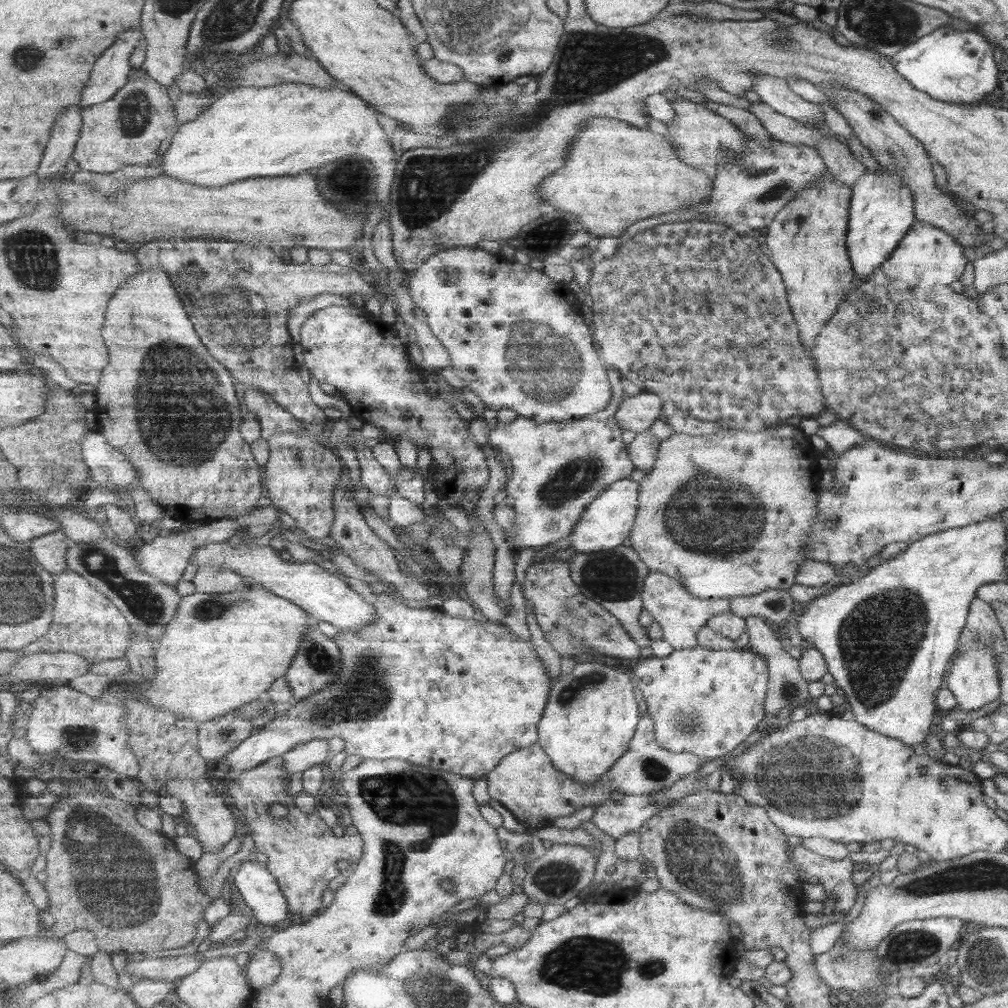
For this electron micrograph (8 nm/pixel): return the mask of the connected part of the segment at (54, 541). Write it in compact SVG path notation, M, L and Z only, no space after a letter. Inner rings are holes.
M62 530L31 542L34 554L46 570L58 575L69 569L68 553L72 542Z

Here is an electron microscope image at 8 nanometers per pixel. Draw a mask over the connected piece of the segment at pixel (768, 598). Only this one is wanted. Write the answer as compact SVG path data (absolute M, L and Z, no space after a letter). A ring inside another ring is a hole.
M768 589L757 595L730 598L730 613L747 619L758 616L778 625L786 625L795 600L785 590Z

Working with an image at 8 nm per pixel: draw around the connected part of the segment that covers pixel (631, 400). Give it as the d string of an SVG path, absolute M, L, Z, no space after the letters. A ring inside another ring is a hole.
M641 392L633 397L628 396L617 414L617 419L625 430L637 434L650 431L664 418L664 399L658 393Z

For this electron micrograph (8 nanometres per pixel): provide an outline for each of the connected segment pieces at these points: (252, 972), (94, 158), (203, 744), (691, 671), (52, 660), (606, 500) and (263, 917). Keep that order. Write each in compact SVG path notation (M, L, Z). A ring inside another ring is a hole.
M269 948L254 952L249 965L247 977L256 991L276 984L283 972L281 957Z
M143 66L133 69L130 82L119 90L112 100L85 107L83 115L85 123L73 158L82 169L97 173L113 173L126 166L157 164L168 143L178 134L182 125L179 121L174 93L154 80Z
M239 712L204 722L199 726L200 753L212 764L226 765L226 760L255 732L258 726Z
M699 644L696 648L675 650L671 656L650 656L634 662L632 674L643 703L645 713L654 720L658 744L670 752L690 752L702 762L728 755L742 744L760 720L764 720L764 696L767 694L769 672L764 657L748 649L710 650Z
M66 651L41 652L40 654L23 655L20 662L17 662L13 670L7 672L5 676L14 677L14 682L27 682L32 684L45 682L48 685L53 685L56 683L67 683L75 678L80 678L80 676L91 672L90 668L92 668L91 660L78 653Z
M631 477L628 480L620 480L618 483L614 483L590 504L571 536L572 546L576 548L577 553L593 553L624 546L626 540L632 538L640 507L640 482L633 480Z
M255 860L244 861L235 876L235 884L254 910L255 924L260 928L271 928L290 920L288 897L267 864Z

